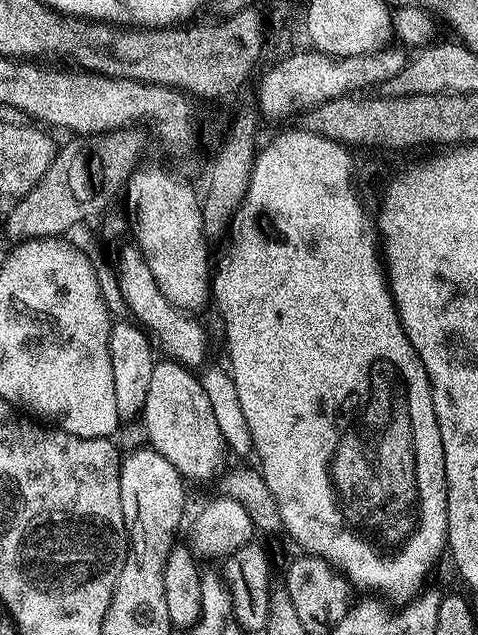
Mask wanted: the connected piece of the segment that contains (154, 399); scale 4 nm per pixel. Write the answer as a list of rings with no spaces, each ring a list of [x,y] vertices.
[[[176,359],[165,360],[157,360],[150,388],[146,390],[142,422],[148,432],[147,444],[162,455],[162,459],[174,463],[181,477],[208,477],[226,454],[224,436],[222,431],[218,431],[218,423],[214,419],[214,407],[210,407],[204,381],[196,378],[187,364]]]

